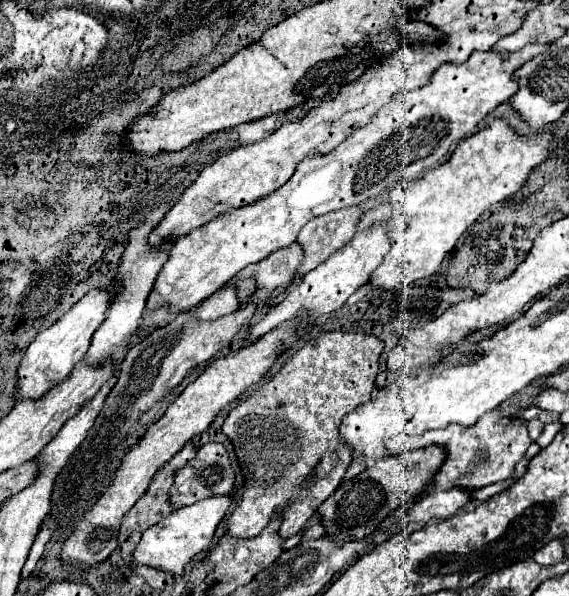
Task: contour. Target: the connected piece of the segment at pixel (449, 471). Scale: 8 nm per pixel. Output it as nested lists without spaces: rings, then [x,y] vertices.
[[[495,409],[491,413],[485,413],[473,427],[449,425],[447,429],[427,431],[421,437],[409,437],[409,439],[405,439],[405,435],[399,435],[395,439],[389,439],[385,447],[389,449],[391,455],[395,455],[395,453],[427,447],[433,443],[443,445],[447,449],[447,459],[441,465],[439,473],[433,477],[433,487],[439,485],[447,489],[449,487],[481,489],[485,485],[511,477],[515,471],[515,465],[525,457],[531,439],[523,423],[511,423],[507,415],[501,415],[501,411]]]

